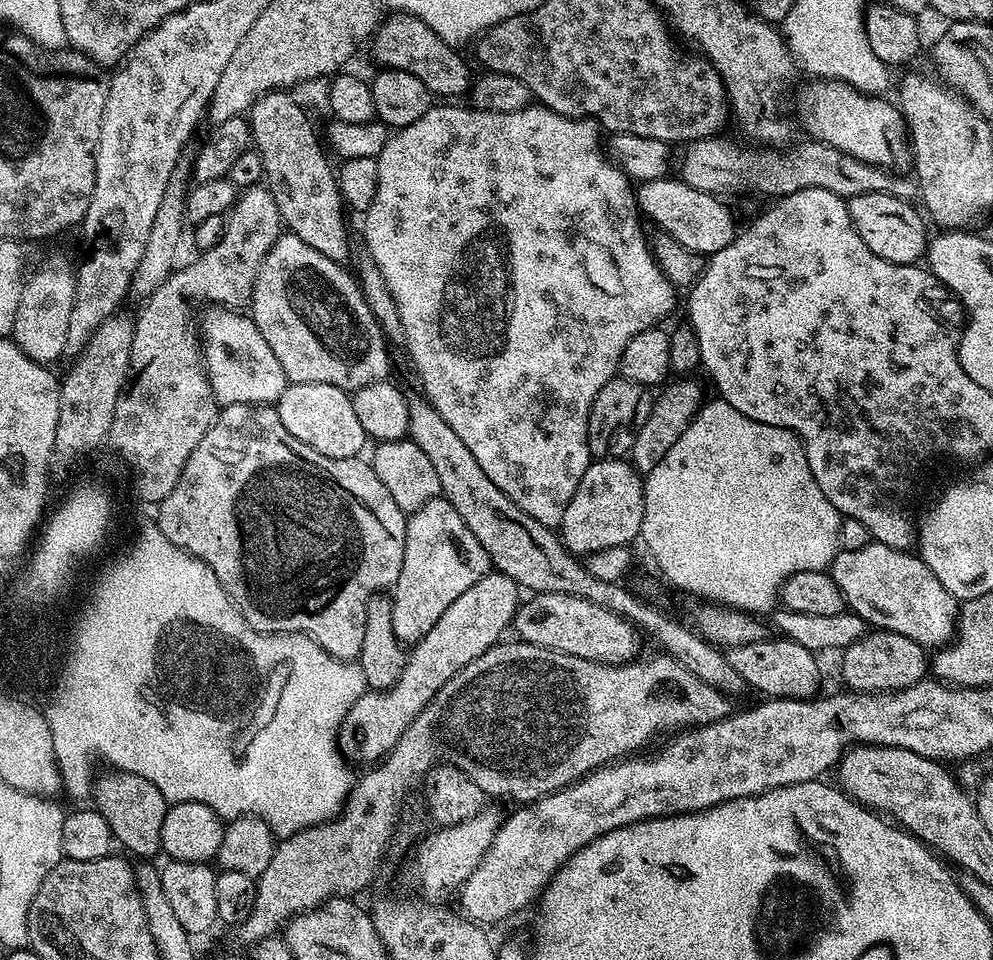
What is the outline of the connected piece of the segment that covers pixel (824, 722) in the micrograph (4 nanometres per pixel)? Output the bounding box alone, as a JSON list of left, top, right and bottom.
[540,699,849,862]

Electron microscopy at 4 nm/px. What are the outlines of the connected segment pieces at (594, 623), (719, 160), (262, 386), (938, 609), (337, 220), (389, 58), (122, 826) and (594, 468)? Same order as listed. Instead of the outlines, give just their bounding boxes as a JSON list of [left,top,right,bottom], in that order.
[[512,593,639,664],[679,137,918,200],[198,306,289,405],[830,542,958,650],[248,90,350,263],[373,13,472,100],[94,770,170,856],[562,458,644,558]]

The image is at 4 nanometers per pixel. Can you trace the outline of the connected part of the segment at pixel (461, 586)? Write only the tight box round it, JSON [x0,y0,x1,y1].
[390,500,489,646]

